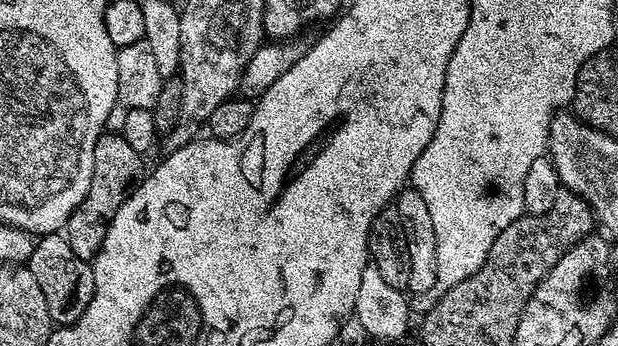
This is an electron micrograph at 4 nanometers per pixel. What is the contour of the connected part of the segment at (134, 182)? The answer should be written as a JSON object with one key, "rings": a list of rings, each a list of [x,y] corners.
{"rings":[[[104,131],[97,138],[97,146],[93,146],[93,178],[89,182],[89,190],[85,198],[73,210],[67,220],[65,235],[73,254],[77,258],[91,262],[101,250],[105,242],[105,234],[109,234],[109,226],[113,218],[117,218],[117,210],[125,206],[125,202],[143,183],[145,167],[143,168],[144,153],[133,150],[129,142],[125,142],[122,134]]]}

